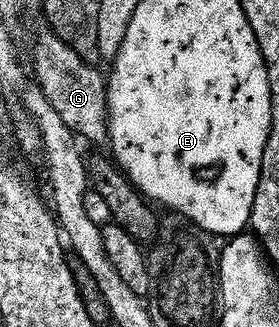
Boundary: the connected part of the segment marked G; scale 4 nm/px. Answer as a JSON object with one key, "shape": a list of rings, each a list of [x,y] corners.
{"shape":[[[45,30],[33,48],[31,72],[33,76],[37,75],[36,87],[41,89],[55,114],[59,114],[59,118],[63,118],[67,127],[82,141],[90,140],[93,144],[104,145],[109,139],[107,80],[103,72],[101,76],[99,69],[100,67],[83,62],[83,58],[79,58],[71,46],[67,46],[49,30]]]}

